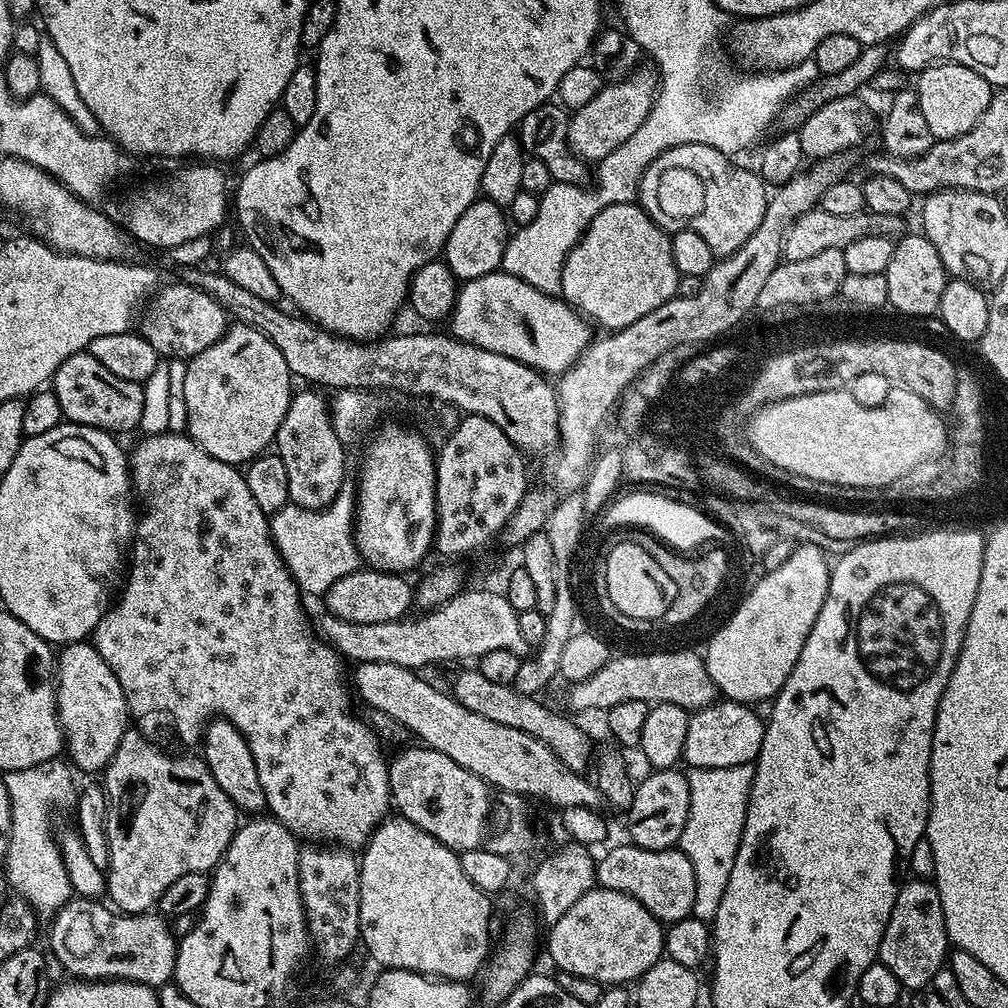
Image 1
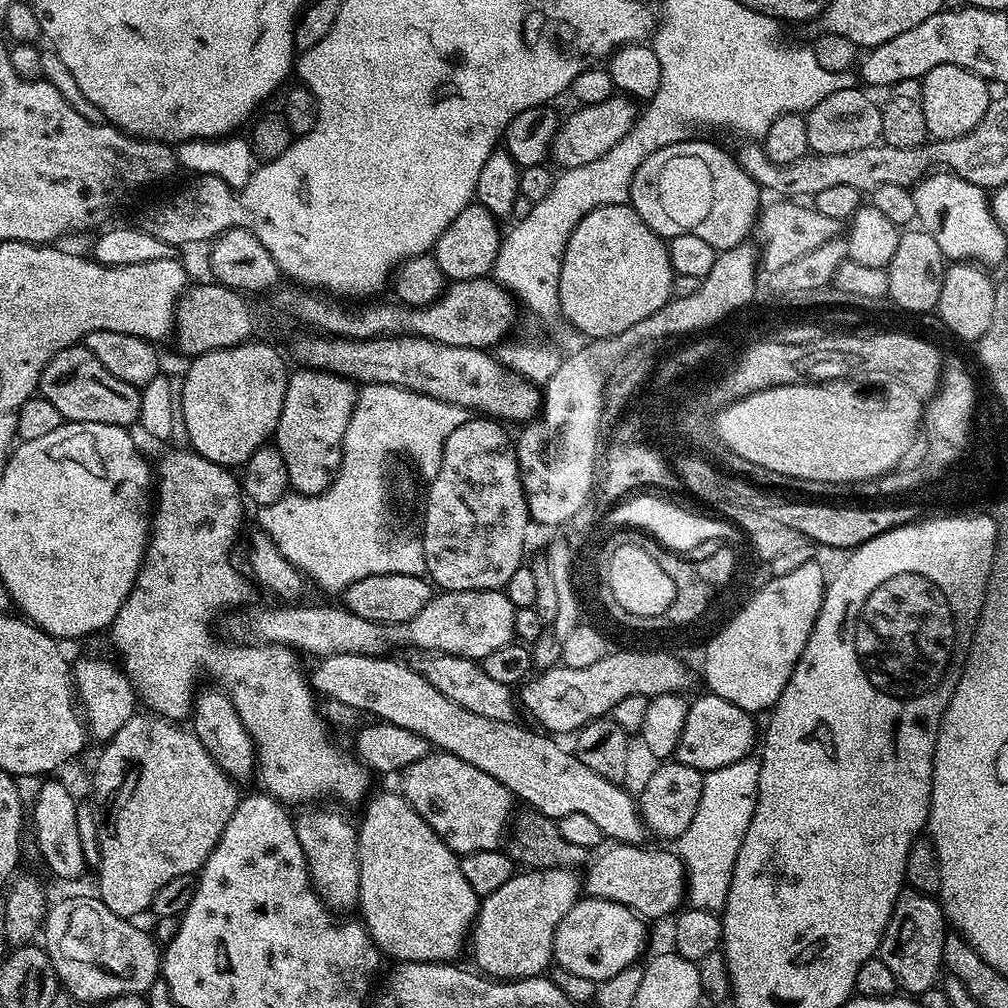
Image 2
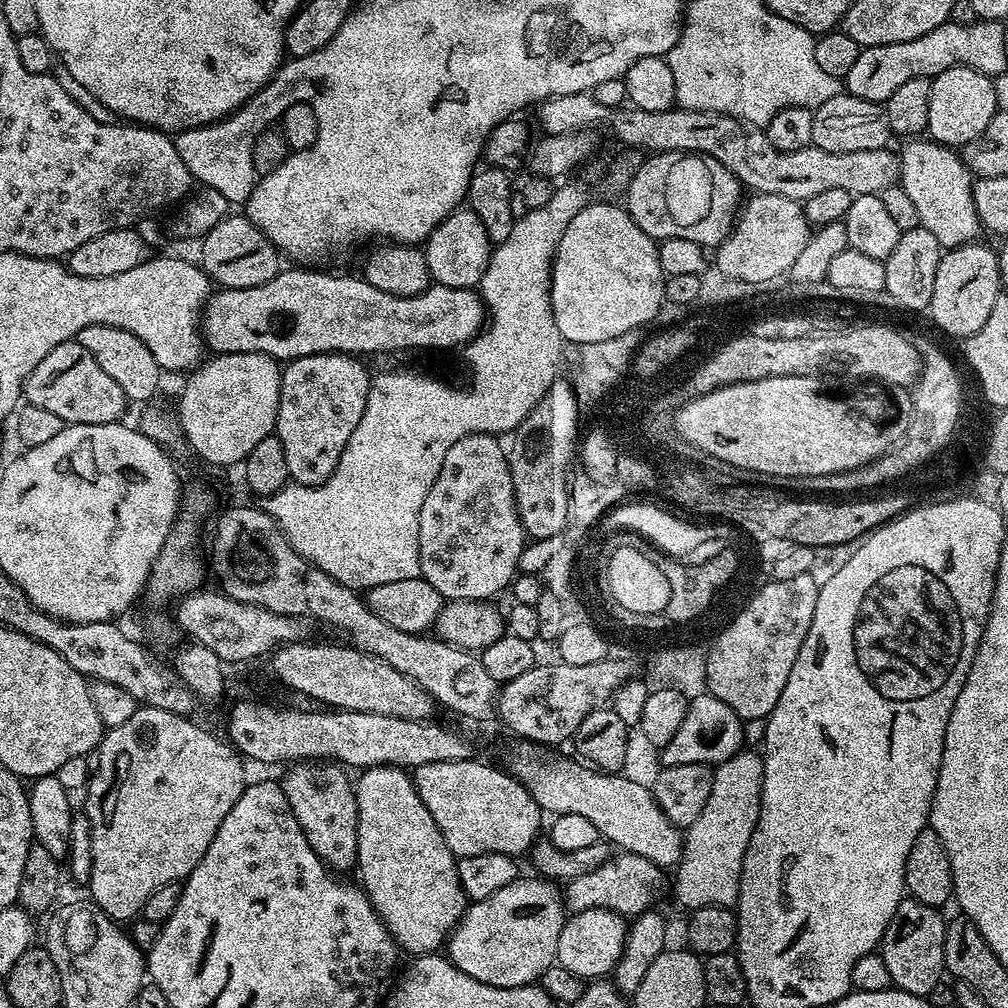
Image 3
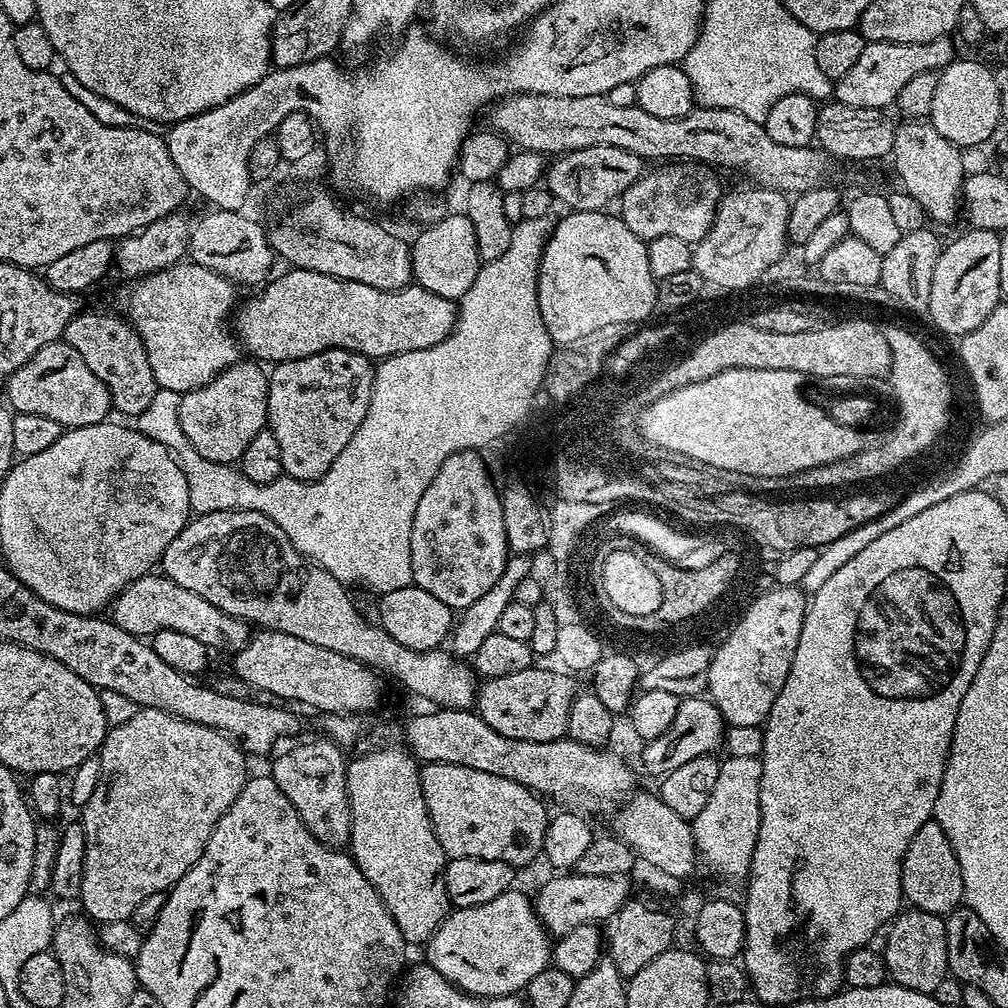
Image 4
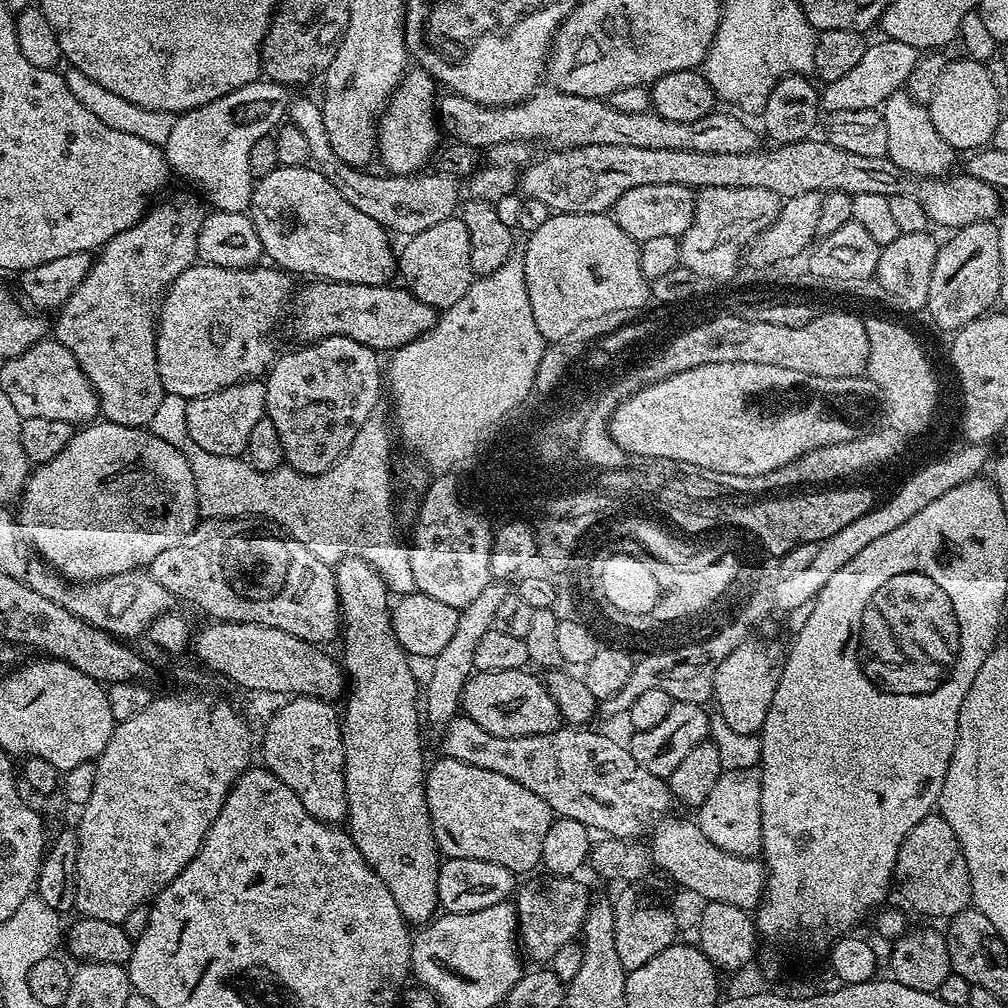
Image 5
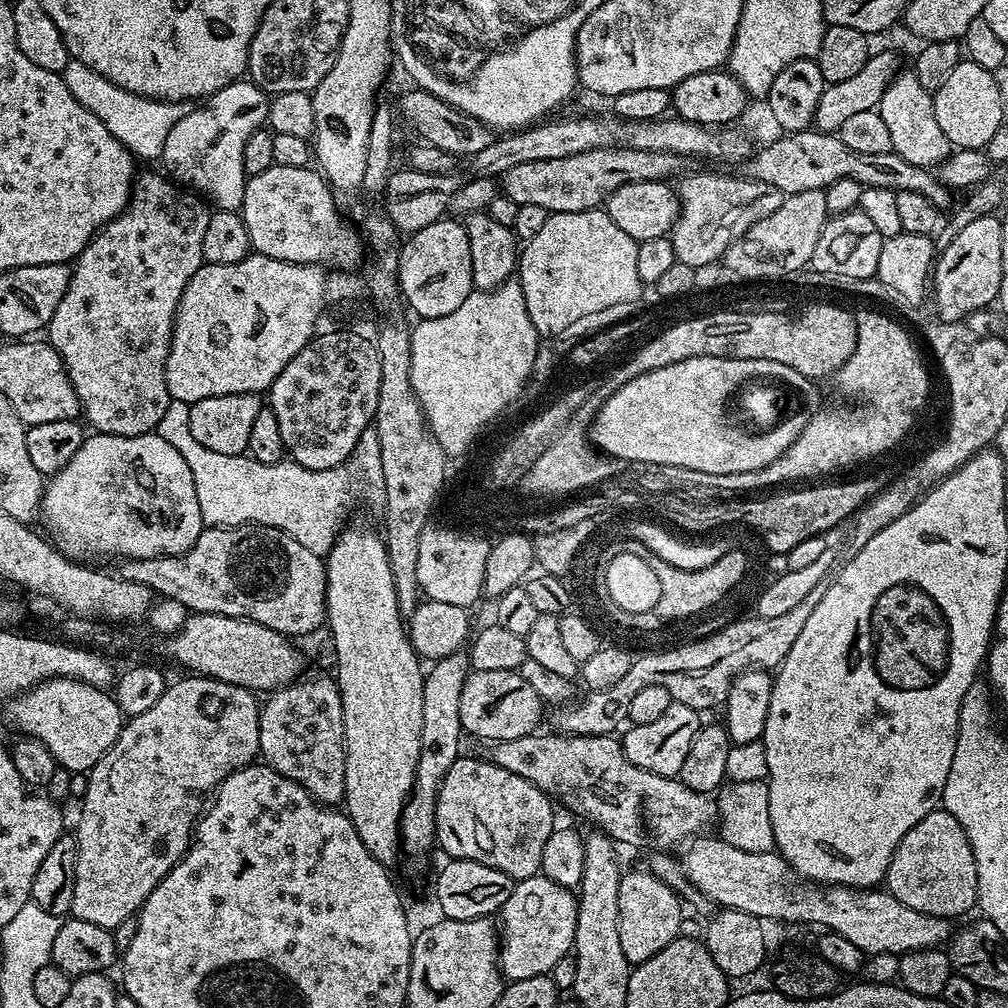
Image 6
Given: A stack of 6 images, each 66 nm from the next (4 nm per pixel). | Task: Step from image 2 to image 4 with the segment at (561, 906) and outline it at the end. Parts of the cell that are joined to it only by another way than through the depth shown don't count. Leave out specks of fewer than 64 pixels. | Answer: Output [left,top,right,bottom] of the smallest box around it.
[426,890,553,996]

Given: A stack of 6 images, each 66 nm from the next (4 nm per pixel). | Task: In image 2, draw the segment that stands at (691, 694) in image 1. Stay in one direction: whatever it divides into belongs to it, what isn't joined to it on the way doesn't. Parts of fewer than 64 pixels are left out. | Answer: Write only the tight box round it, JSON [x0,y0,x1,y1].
[518,655,684,734]

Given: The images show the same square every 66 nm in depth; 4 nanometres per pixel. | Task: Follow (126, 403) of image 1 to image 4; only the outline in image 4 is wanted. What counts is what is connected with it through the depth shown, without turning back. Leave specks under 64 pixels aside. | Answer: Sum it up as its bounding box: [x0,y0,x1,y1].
[6,342,113,430]

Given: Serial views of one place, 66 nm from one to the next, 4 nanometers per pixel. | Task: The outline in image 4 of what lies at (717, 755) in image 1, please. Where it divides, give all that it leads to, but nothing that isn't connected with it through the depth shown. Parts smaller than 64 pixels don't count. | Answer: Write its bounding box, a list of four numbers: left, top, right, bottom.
[642,695,726,778]

